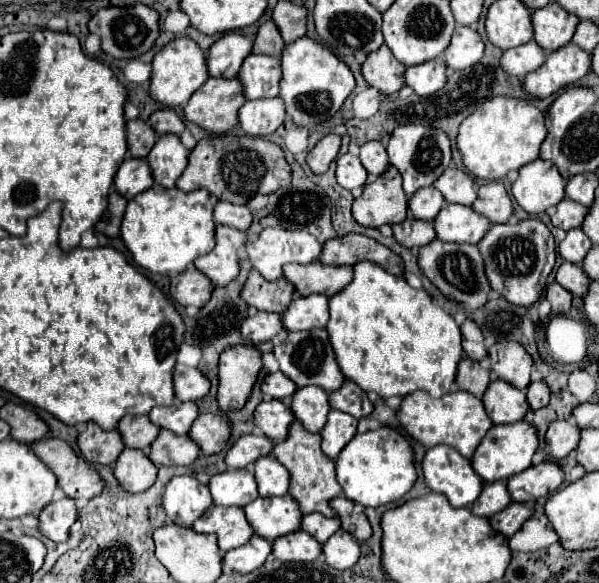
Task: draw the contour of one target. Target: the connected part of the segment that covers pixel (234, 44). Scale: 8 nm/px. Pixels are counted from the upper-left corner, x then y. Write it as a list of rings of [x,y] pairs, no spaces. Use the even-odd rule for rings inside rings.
[[[225,33],[217,39],[207,55],[207,69],[211,77],[235,79],[243,59],[251,53],[251,41],[239,33]]]

